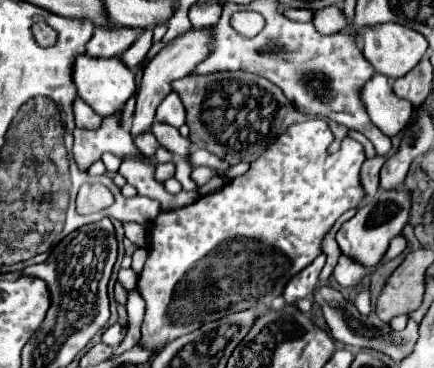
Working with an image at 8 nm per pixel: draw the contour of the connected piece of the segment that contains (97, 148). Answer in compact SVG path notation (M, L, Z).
M119 113L105 117L97 131L75 129L75 145L73 145L73 159L79 171L87 171L99 157L109 151L121 159L139 155L133 139L125 127L119 125Z

